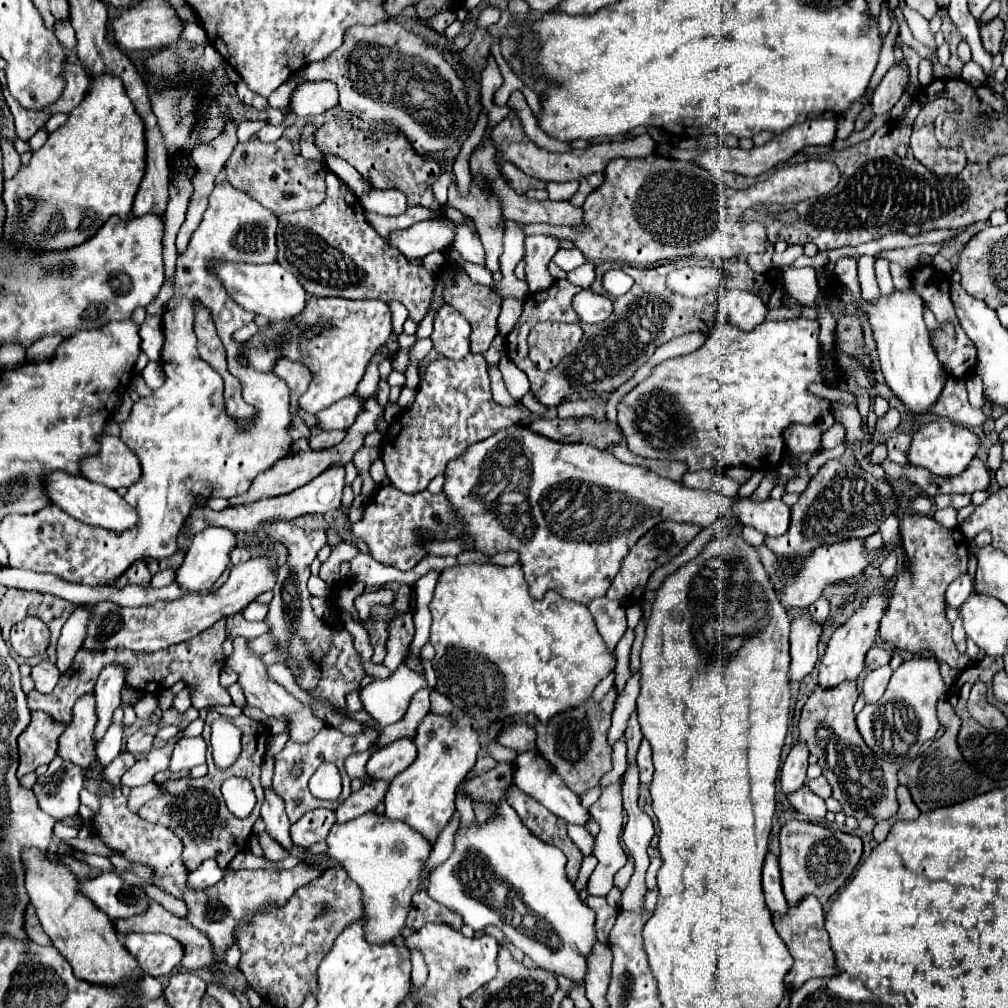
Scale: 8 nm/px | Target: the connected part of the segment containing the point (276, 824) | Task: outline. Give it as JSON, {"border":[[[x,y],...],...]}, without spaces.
{"border":[[[264,789],[264,803],[262,803],[262,819],[266,823],[266,831],[284,847],[292,845],[290,839],[290,821],[286,817],[286,809],[284,809],[284,801],[282,797],[272,789]]]}

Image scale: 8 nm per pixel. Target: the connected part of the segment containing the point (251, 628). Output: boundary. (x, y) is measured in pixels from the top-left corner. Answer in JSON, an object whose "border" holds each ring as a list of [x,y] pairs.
{"border":[[[238,613],[238,615],[232,615],[230,619],[228,619],[228,623],[226,623],[226,633],[228,633],[228,637],[244,637],[244,639],[254,639],[254,637],[258,637],[258,635],[264,635],[268,631],[268,627],[266,627],[266,623],[264,621],[260,621],[260,623],[250,623],[250,621],[246,621],[244,617],[242,617],[242,613]]]}

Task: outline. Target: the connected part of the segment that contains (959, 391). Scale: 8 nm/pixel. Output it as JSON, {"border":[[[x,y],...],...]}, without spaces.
{"border":[[[948,377],[944,391],[940,399],[936,401],[936,405],[930,409],[930,413],[956,421],[960,425],[968,425],[968,427],[978,427],[988,421],[988,417],[982,411],[970,407],[964,381],[954,377]]]}

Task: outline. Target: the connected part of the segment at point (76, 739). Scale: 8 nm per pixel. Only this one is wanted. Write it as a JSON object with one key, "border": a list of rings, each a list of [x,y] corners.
{"border":[[[84,695],[74,705],[74,719],[58,741],[58,757],[86,769],[90,759],[94,759],[92,745],[94,723],[96,723],[94,695]]]}

